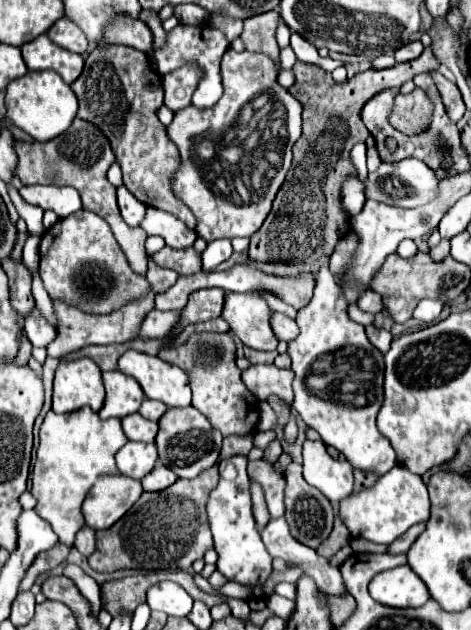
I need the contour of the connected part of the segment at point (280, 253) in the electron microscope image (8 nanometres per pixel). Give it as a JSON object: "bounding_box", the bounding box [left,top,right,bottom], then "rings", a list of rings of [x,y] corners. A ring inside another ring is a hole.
{"bounding_box":[250,46,440,262],"rings":[[[426,46],[416,60],[394,64],[392,68],[384,70],[366,70],[360,72],[356,80],[348,80],[344,84],[336,84],[326,70],[314,64],[294,64],[296,82],[290,88],[290,94],[304,108],[302,136],[292,148],[292,168],[274,198],[268,220],[264,220],[262,228],[250,238],[250,260],[312,262],[316,258],[332,254],[336,242],[350,228],[350,218],[344,216],[340,208],[340,184],[346,180],[346,176],[356,176],[356,170],[350,161],[350,150],[354,144],[366,142],[366,138],[370,136],[360,118],[362,106],[382,90],[400,86],[398,82],[406,82],[420,72],[438,70],[438,66],[440,62],[432,54],[430,46]]]}

